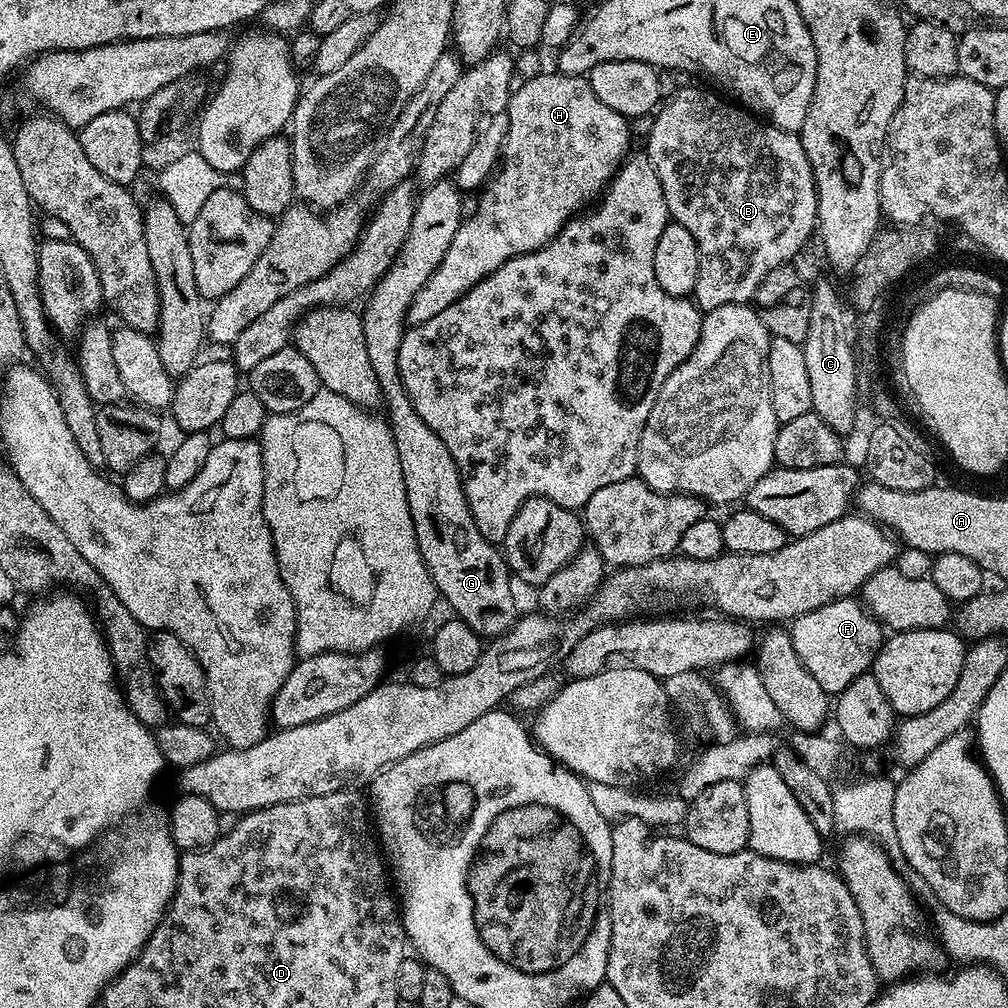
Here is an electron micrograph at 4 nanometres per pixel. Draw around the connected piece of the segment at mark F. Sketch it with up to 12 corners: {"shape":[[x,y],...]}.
{"shape":[[856,598],[791,621],[794,654],[839,694],[886,639]]}

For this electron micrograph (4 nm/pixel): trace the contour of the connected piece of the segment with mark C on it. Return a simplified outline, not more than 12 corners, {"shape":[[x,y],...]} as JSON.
{"shape":[[811,285],[803,342],[812,411],[835,432],[856,424],[858,354],[849,305]]}

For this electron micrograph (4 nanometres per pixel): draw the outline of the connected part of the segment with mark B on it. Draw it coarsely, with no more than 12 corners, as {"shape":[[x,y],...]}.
{"shape":[[677,88],[646,155],[701,313],[817,231],[799,135]]}

